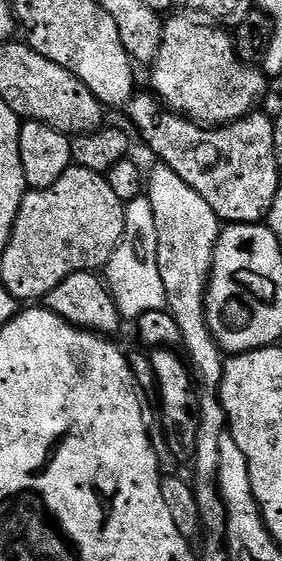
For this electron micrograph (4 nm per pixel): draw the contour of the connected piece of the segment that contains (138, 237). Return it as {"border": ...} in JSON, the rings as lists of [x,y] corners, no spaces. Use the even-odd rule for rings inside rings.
{"border":[[[142,197],[126,203],[125,232],[103,271],[108,291],[117,303],[122,320],[136,321],[149,310],[166,310],[167,293],[163,289],[163,277],[159,277],[158,245],[159,237],[155,233],[155,213],[151,209],[151,201]]]}

